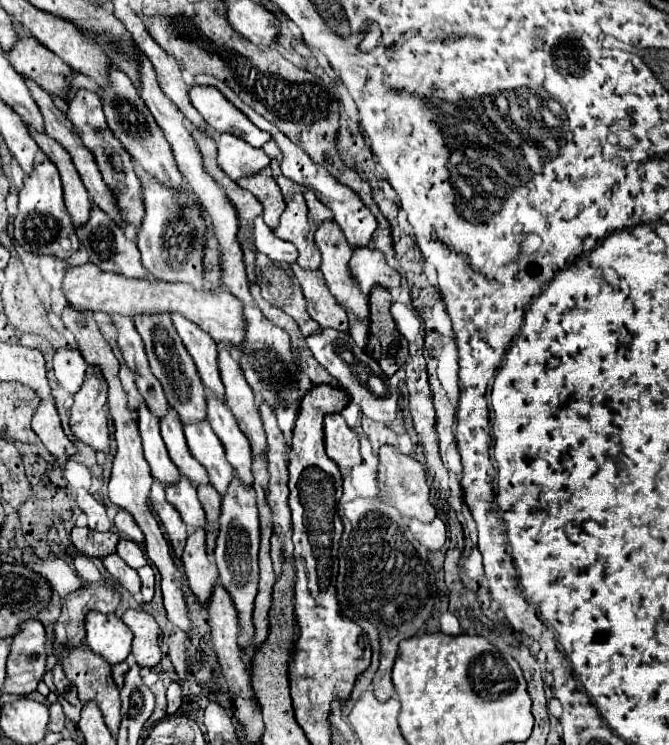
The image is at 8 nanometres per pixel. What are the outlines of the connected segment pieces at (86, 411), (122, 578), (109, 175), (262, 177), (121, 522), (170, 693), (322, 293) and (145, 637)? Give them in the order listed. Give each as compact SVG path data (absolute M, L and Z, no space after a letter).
M87 366L85 382L75 394L71 406L71 430L73 436L97 452L109 452L109 428L107 428L107 382L99 366Z
M111 554L107 558L103 558L103 564L105 568L109 570L109 574L129 592L129 594L139 594L141 590L141 580L139 580L139 574L137 570L133 570L131 566L127 566L117 554Z
M77 90L73 94L73 98L69 100L69 110L67 116L71 118L71 122L75 124L75 128L79 130L83 144L95 154L97 166L107 182L107 186L113 190L121 210L123 210L123 218L127 224L133 224L139 230L139 222L143 218L143 206L141 206L141 182L133 170L131 164L131 156L127 154L127 150L123 150L121 142L115 138L115 134L111 134L107 122L105 122L105 114L103 114L103 106L101 106L101 98L95 92L89 90Z
M267 166L255 176L241 178L241 180L237 180L237 184L241 188L249 190L263 204L263 220L267 222L267 226L271 230L275 230L279 226L279 218L285 210L285 200L283 200L283 194L281 194L277 182L273 180L271 168Z
M119 510L119 512L115 514L113 522L115 522L115 526L117 526L117 530L119 530L121 534L125 534L125 536L131 538L131 540L135 540L137 544L143 544L143 532L139 530L137 522L135 522L125 510Z
M171 682L167 688L167 714L175 714L175 710L181 706L181 686L177 682Z
M293 264L293 274L301 282L303 294L307 298L307 310L309 316L319 322L321 328L333 328L343 334L349 334L349 322L347 322L347 312L343 306L333 298L329 292L323 274L319 270L303 270L299 264Z
M125 610L121 620L131 628L133 632L133 660L137 666L157 666L161 660L161 650L157 644L157 622L151 614L143 610Z

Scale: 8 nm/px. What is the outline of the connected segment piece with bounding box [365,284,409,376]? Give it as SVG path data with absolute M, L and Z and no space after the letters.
M373 286L369 294L369 306L371 306L371 334L369 344L365 348L367 354L371 354L381 370L387 376L393 376L407 360L409 356L409 342L399 334L395 320L391 316L391 294L383 286Z

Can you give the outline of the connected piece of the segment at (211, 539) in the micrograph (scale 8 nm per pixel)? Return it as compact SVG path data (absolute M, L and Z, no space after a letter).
M199 486L197 488L199 500L203 504L203 510L207 514L207 552L213 556L215 552L215 540L219 534L219 514L221 514L221 496L213 486Z

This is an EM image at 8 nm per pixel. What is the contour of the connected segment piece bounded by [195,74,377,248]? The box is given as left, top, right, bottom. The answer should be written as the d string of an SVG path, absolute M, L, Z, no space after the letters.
M199 74L199 76L195 76L195 84L199 84L199 86L213 86L213 88L217 88L231 104L235 104L243 114L247 114L247 118L255 124L255 126L259 126L259 128L263 128L263 130L267 130L271 136L273 136L273 140L279 144L279 148L283 150L283 164L281 164L281 170L283 170L283 174L287 176L287 178L291 178L293 182L297 182L297 184L301 184L301 186L305 186L305 188L309 188L309 190L313 190L315 194L317 194L317 198L327 206L327 208L331 208L333 210L333 214L335 214L335 222L341 226L341 230L343 230L343 234L345 234L345 238L347 238L347 242L355 248L355 246L367 246L369 244L369 240L371 240L371 234L375 232L375 228L377 228L377 222L375 222L375 216L365 208L365 204L361 202L361 198L357 196L357 192L355 190L351 190L349 186L345 186L345 184L341 184L337 178L331 178L331 174L327 172L327 170L323 170L323 166L317 166L297 144L293 144L279 128L275 128L269 120L265 120L261 114L257 114L251 106L247 106L247 104L243 104L241 102L241 98L227 86L227 84L223 84L223 82L219 82L217 78L213 78L213 76L207 76L207 74Z

